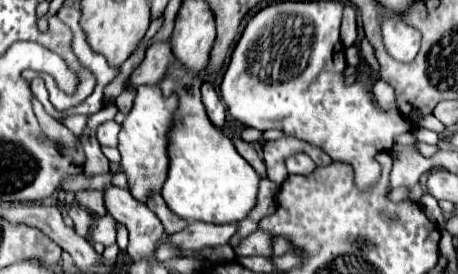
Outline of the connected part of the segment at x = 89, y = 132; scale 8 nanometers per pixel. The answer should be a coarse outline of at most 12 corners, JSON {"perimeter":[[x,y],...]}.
{"perimeter":[[109,104],[89,116],[79,136],[85,152],[85,174],[107,174],[109,160],[95,138],[99,124],[113,120]]}

